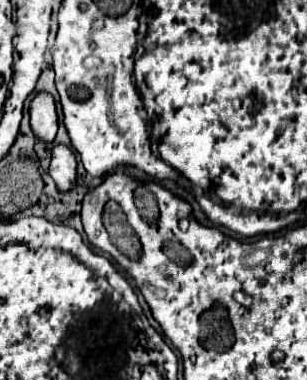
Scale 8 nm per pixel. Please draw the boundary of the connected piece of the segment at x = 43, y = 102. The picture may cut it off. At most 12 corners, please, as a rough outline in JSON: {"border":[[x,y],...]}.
{"border":[[38,92],[30,102],[36,138],[54,142],[58,114],[52,94]]}

